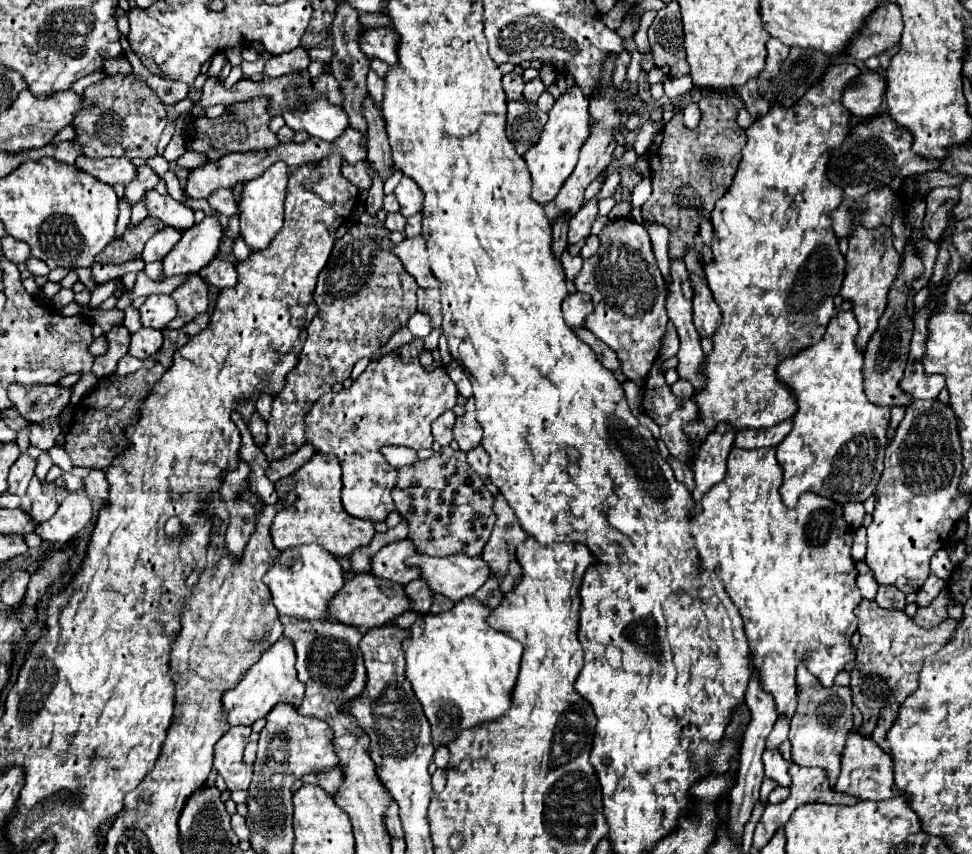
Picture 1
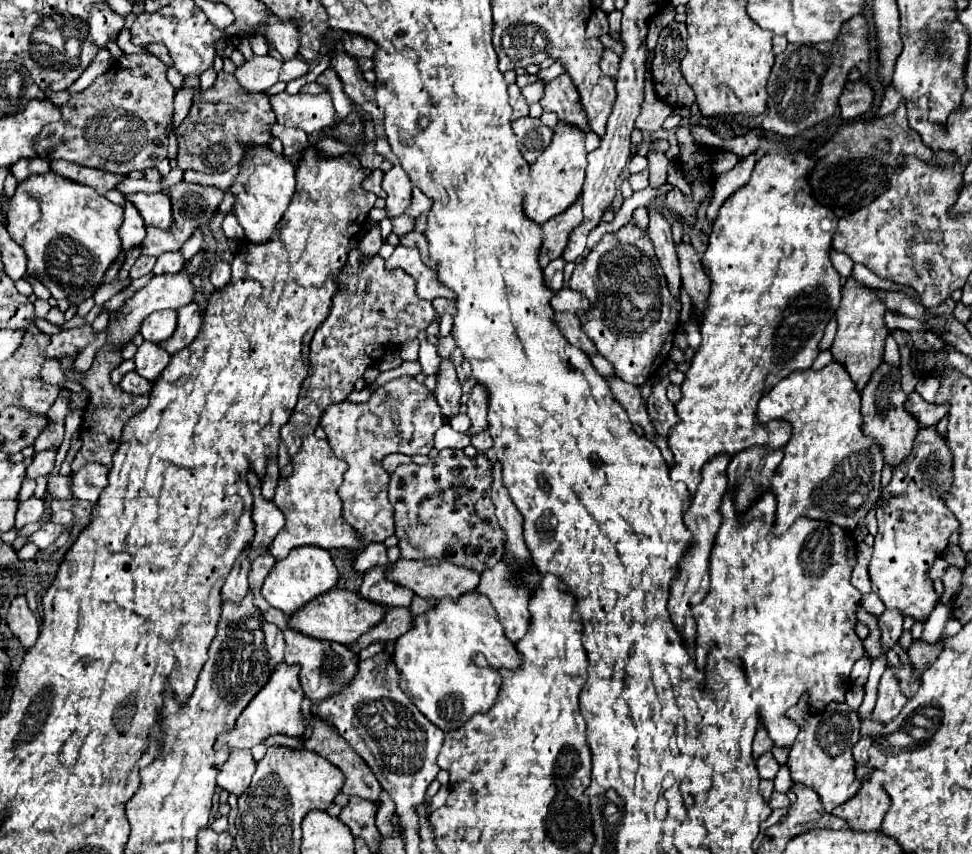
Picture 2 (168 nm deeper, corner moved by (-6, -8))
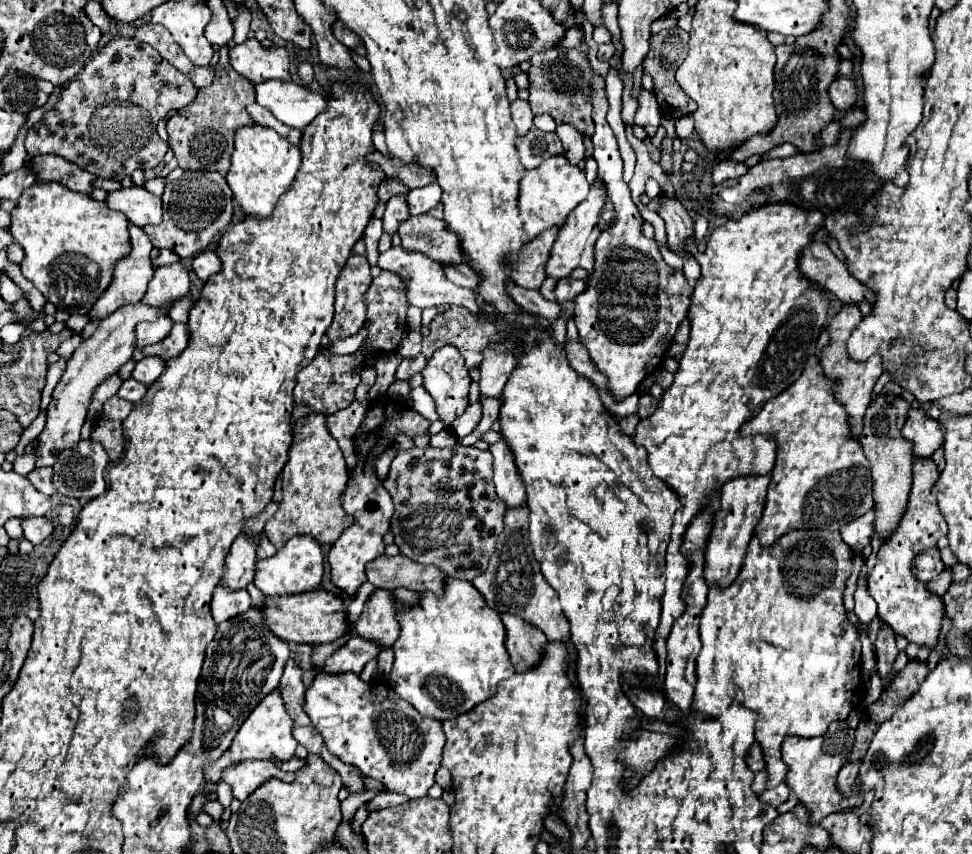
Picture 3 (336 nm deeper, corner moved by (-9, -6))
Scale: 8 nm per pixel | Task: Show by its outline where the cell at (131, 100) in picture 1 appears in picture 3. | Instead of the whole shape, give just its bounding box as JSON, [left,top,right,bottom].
[25,36,195,182]

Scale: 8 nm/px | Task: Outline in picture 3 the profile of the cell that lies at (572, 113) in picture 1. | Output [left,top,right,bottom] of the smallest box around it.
[517,154,589,242]

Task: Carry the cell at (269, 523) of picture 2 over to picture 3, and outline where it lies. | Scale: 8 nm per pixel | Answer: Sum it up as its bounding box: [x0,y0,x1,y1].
[221,534,261,590]

